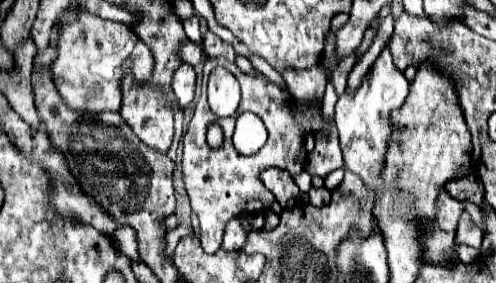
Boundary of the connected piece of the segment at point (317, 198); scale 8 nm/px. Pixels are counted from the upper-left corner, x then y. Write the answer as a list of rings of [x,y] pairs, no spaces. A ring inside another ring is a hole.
[[[312,187],[312,189],[308,191],[308,195],[310,195],[310,203],[312,203],[314,207],[324,207],[324,205],[328,203],[330,191],[328,191],[326,187]]]

